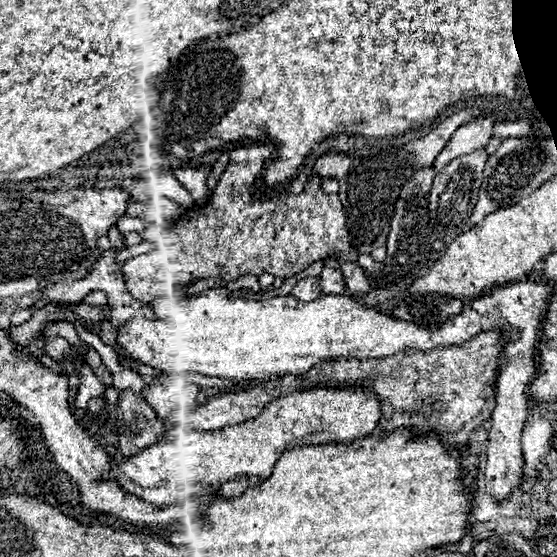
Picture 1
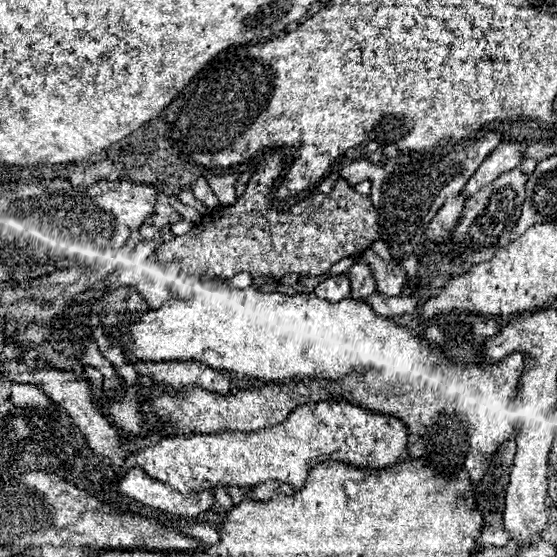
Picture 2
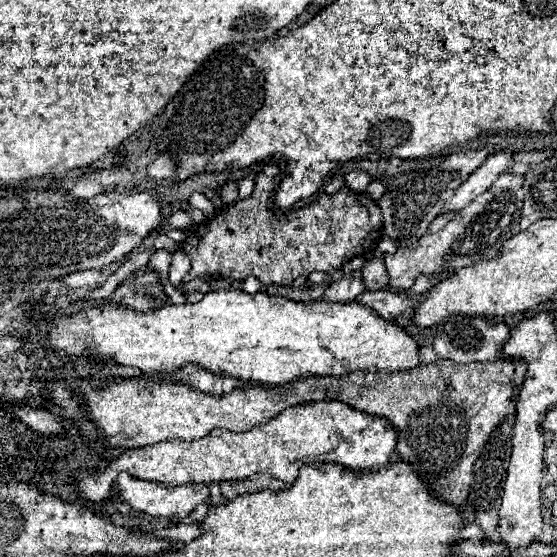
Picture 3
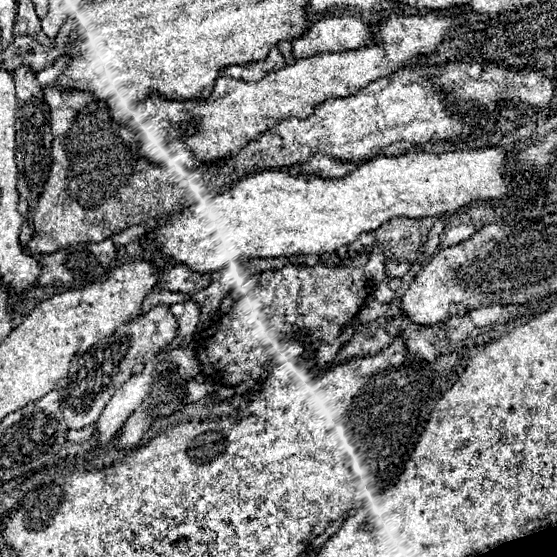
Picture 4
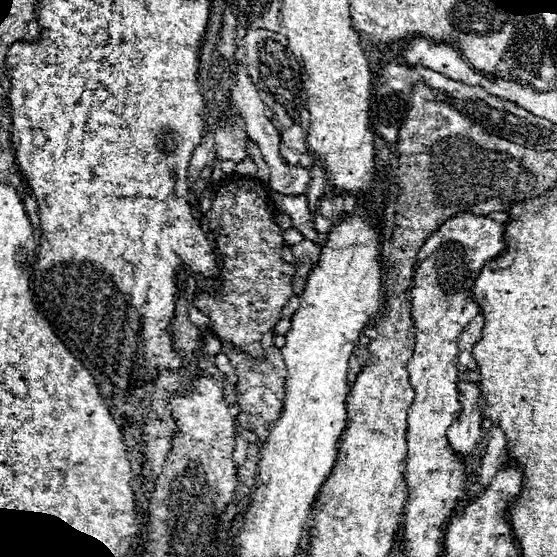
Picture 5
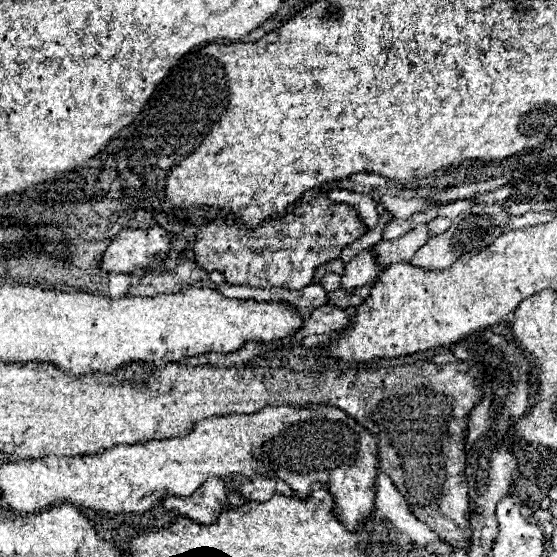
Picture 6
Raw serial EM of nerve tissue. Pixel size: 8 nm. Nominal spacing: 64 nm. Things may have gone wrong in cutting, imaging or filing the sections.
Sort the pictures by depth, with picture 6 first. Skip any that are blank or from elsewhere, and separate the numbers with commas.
6, 5, 4, 3, 2, 1

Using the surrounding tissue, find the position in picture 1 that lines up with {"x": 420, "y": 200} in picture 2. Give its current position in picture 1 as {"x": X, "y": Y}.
{"x": 384, "y": 192}

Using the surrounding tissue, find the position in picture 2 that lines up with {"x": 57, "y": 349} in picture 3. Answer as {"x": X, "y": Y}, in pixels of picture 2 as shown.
{"x": 62, "y": 350}

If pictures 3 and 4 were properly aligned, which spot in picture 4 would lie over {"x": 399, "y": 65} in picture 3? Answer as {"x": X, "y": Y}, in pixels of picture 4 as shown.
{"x": 211, "y": 518}

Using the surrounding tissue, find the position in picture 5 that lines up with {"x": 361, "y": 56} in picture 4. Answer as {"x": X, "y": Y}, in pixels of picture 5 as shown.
{"x": 435, "y": 446}

